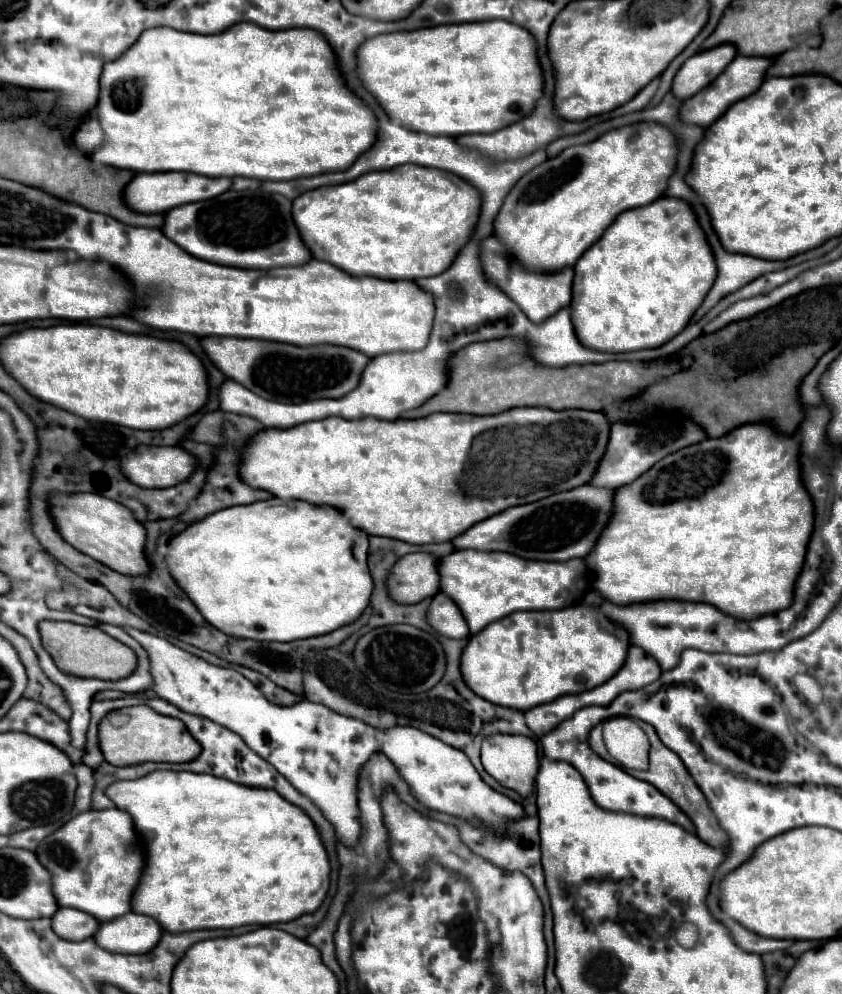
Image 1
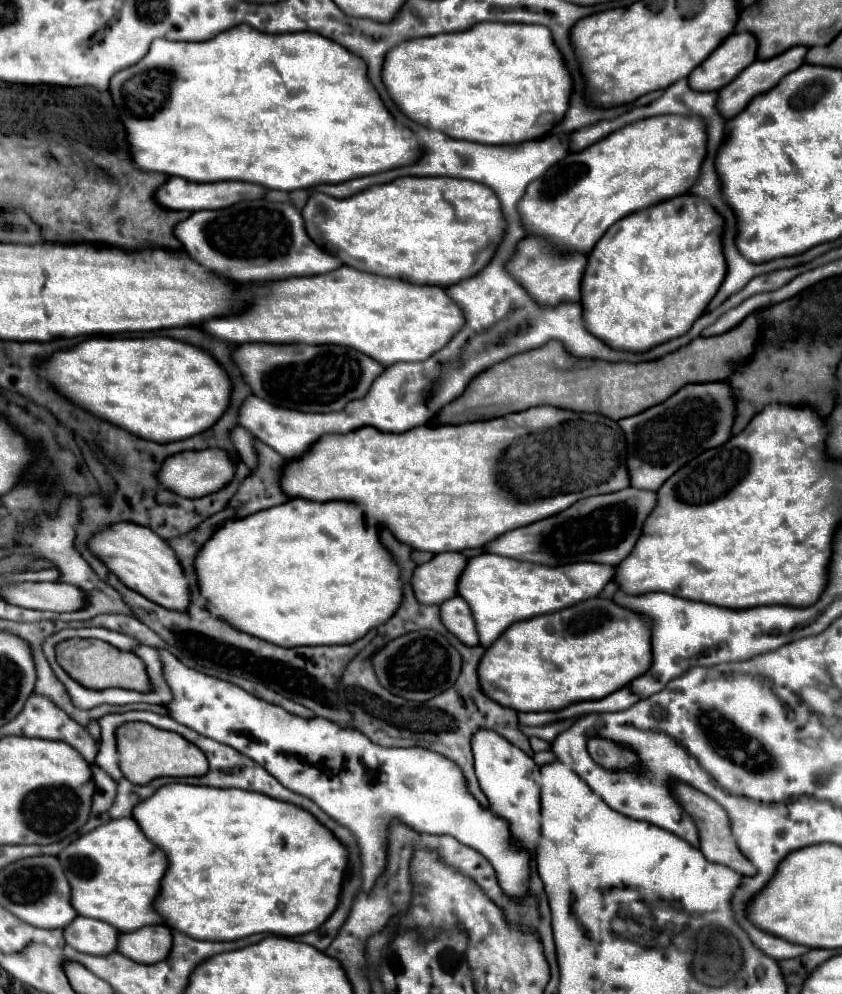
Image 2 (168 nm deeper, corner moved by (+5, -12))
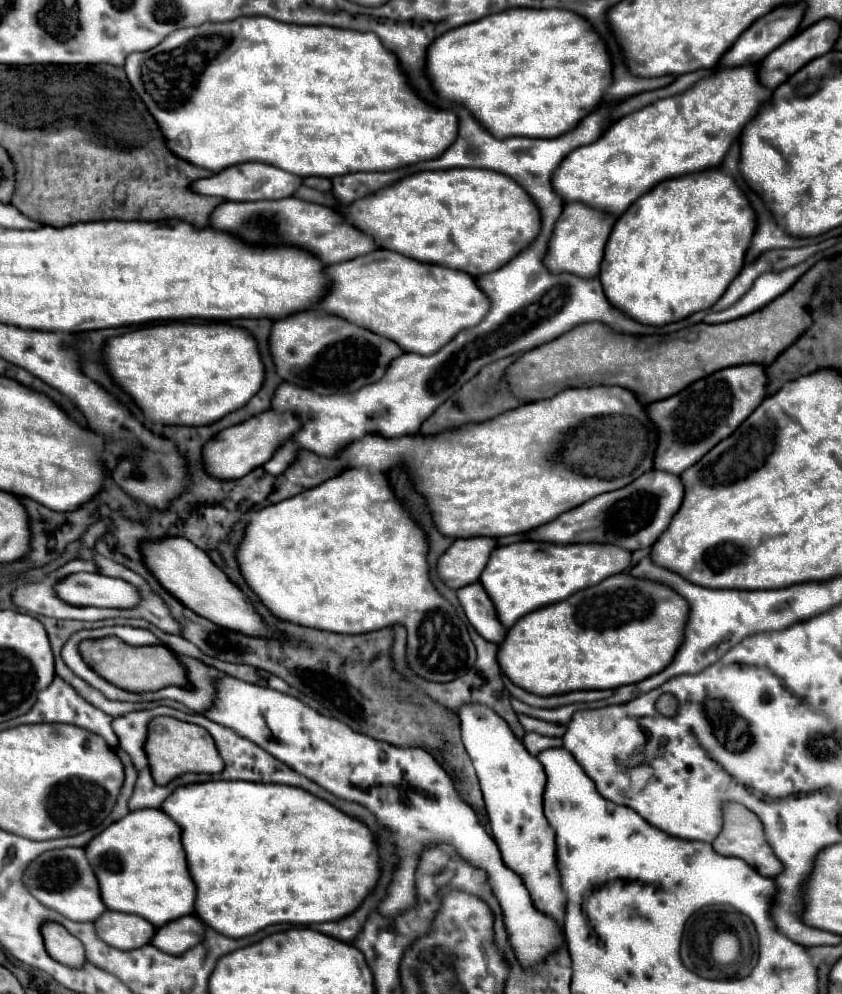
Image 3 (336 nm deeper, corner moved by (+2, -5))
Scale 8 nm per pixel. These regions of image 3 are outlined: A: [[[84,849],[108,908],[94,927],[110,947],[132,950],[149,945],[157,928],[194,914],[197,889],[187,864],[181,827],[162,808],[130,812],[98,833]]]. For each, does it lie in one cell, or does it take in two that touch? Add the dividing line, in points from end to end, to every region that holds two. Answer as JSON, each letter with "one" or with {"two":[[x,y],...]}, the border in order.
{"A":{"two":[[108,910],[138,914],[157,927]]}}

